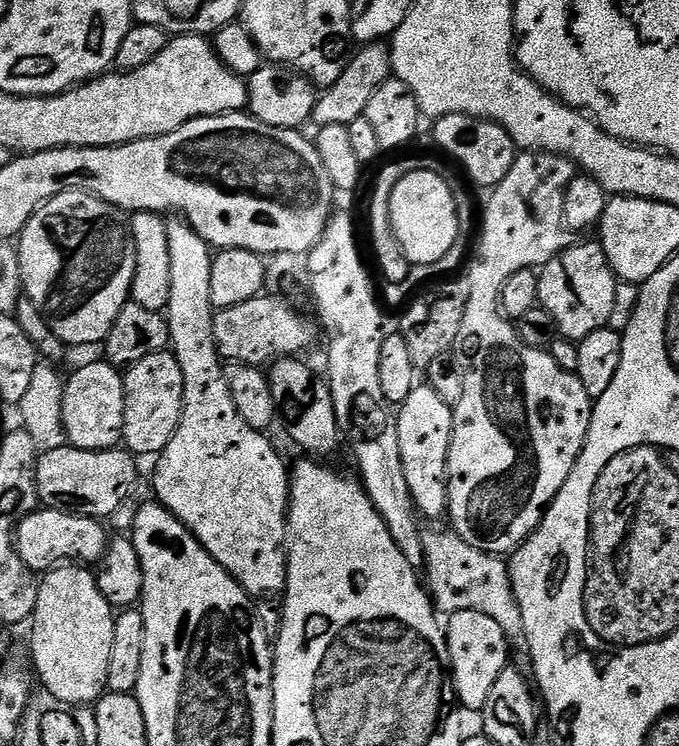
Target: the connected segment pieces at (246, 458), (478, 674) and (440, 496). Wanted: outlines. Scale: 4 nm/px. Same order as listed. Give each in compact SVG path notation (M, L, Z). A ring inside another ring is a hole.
M172 218L168 220L168 237L170 238L170 302L166 309L168 325L170 326L170 351L176 357L178 366L182 366L182 382L184 383L184 409L182 418L178 422L178 430L174 438L165 446L163 452L159 453L155 461L156 469L152 472L152 488L156 491L155 499L170 514L174 514L186 527L202 542L202 546L208 551L220 565L226 569L242 587L246 589L248 595L253 598L261 596L275 596L283 593L288 582L288 502L290 499L290 468L284 465L282 457L276 453L276 448L267 440L264 432L254 430L238 414L238 406L234 406L234 398L230 394L228 379L224 373L226 364L220 358L220 351L214 342L214 318L216 312L212 307L212 257L213 249L205 242L201 236L188 225L183 218Z
M462 610L453 612L446 620L446 635L450 662L452 663L452 680L456 683L456 698L461 709L479 713L486 706L486 698L490 698L490 690L494 690L494 682L498 682L498 674L510 664L510 641L508 635L486 614L478 614L478 610Z
M417 386L410 398L399 405L396 425L398 426L398 451L402 453L402 471L406 474L406 486L410 486L412 500L416 504L416 511L421 517L428 516L432 522L443 521L448 514L448 455L452 441L452 413L453 409L432 388Z

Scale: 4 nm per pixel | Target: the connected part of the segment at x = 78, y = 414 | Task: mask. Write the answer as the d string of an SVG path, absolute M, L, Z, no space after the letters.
M99 358L93 364L84 364L72 377L67 377L62 400L62 418L67 443L73 448L105 452L108 448L117 447L124 439L124 415L126 398L124 397L124 378L121 369L109 364L107 359Z

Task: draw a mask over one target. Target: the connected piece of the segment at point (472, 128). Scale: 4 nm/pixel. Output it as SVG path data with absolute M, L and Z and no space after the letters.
M446 114L434 121L431 127L437 146L445 152L443 155L453 156L478 187L485 190L497 188L502 178L510 174L510 166L514 166L518 149L510 134L506 134L506 130L494 121L470 114Z

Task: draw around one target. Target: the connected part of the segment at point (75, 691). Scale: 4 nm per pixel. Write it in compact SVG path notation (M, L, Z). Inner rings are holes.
M57 566L40 580L38 606L30 621L32 628L32 664L44 688L64 706L92 706L108 687L110 649L114 646L116 616L111 604L102 598L97 577L84 566Z

